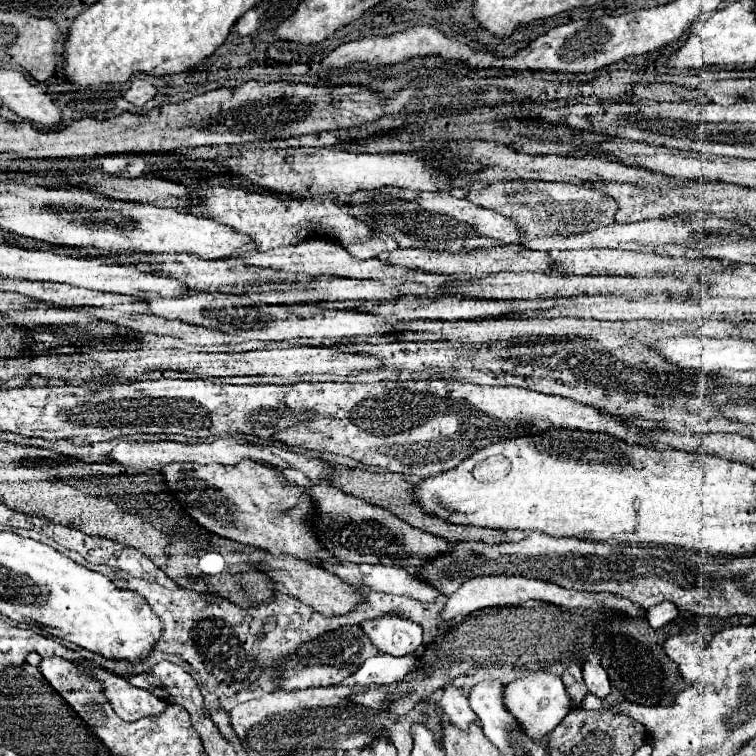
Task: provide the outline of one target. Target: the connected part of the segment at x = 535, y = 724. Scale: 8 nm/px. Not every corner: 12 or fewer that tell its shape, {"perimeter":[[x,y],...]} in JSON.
{"perimeter":[[561,678],[511,682],[503,706],[533,742],[571,710]]}

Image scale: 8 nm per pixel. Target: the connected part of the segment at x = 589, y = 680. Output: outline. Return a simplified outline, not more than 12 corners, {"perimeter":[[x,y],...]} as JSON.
{"perimeter":[[583,662],[583,680],[591,694],[607,698],[611,682],[601,666]]}

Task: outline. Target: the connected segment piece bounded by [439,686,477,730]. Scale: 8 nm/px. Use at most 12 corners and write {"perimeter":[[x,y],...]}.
{"perimeter":[[455,686],[439,704],[449,722],[467,730],[477,720],[469,700]]}

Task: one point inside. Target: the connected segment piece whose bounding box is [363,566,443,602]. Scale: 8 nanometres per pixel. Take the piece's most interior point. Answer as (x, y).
(389, 579)

